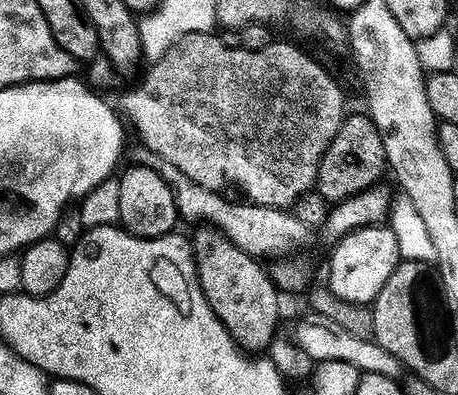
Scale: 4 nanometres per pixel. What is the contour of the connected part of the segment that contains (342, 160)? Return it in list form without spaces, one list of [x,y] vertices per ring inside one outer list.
[[[351,114],[344,115],[343,117],[343,125],[341,126],[341,130],[337,130],[337,138],[333,138],[333,142],[329,142],[329,150],[325,150],[325,154],[323,155],[323,161],[321,162],[321,166],[319,167],[319,178],[317,181],[317,192],[320,192],[321,195],[324,196],[325,199],[328,200],[328,205],[334,206],[339,203],[341,200],[348,200],[350,196],[356,196],[357,194],[361,194],[366,188],[376,187],[380,183],[379,180],[385,173],[388,171],[387,166],[387,155],[385,154],[385,146],[381,142],[381,134],[377,130],[377,126],[374,122],[372,122],[370,116],[366,114],[360,114],[360,116],[351,116]]]

